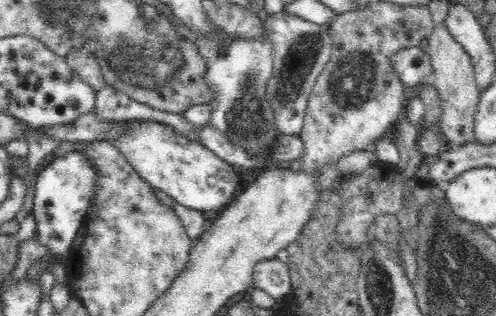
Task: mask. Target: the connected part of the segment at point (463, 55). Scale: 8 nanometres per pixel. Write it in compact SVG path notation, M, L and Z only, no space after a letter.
M446 20L435 24L427 40L426 49L432 56L432 64L434 64L432 82L438 86L438 92L440 92L440 96L444 100L444 108L446 108L444 119L442 119L443 129L450 140L450 149L455 150L465 143L474 141L473 117L480 97L475 86L474 62L466 46L452 34Z

